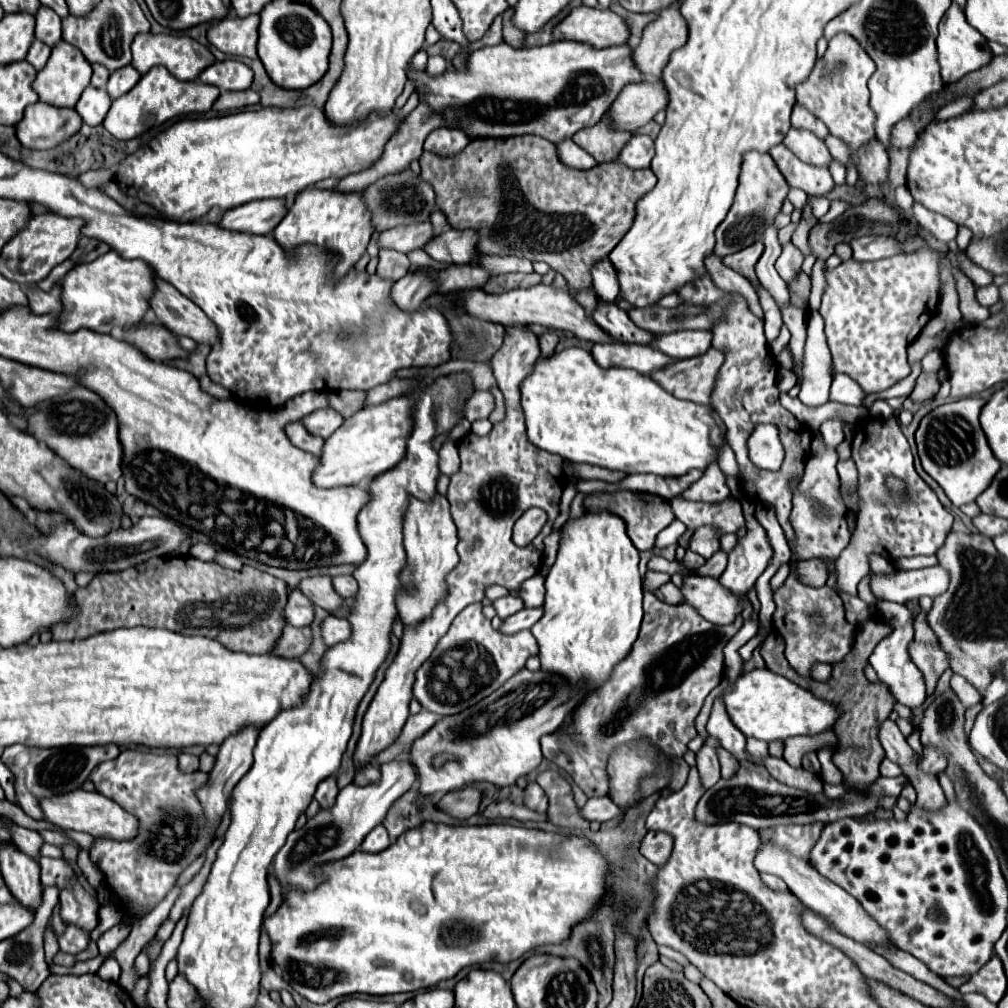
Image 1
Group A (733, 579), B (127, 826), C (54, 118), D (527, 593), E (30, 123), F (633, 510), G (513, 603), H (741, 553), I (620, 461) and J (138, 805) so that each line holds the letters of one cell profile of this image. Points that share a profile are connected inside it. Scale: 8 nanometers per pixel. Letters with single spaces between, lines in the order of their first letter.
A H
B
C E
D
F
G
I
J

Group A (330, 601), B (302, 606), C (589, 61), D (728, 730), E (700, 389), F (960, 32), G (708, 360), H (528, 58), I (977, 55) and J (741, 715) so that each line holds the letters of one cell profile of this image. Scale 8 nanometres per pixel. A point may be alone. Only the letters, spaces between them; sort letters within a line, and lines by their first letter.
A
B
C H
D
E G
F I
J

